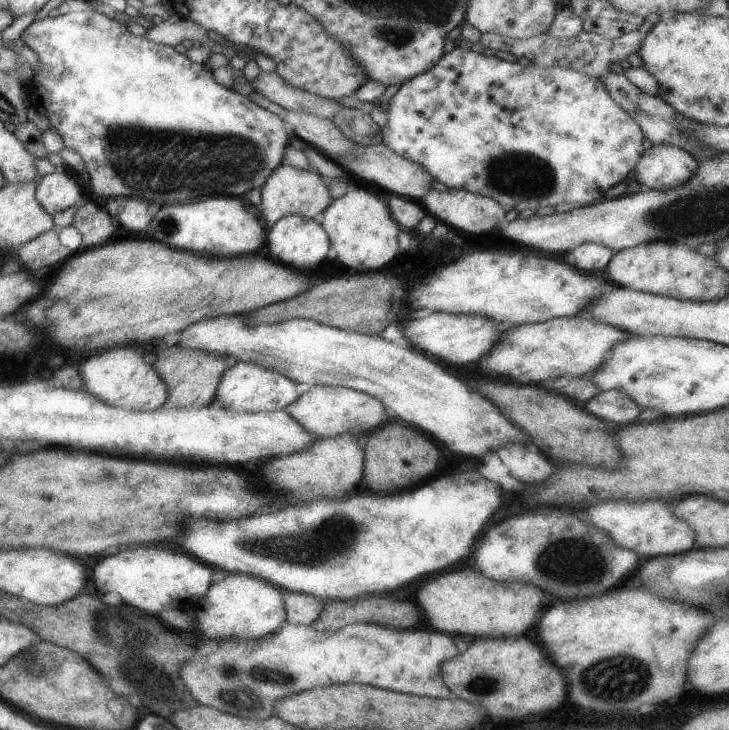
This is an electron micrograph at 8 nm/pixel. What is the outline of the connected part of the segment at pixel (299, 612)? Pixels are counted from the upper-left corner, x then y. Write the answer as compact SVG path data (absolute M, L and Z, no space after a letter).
M282 590L281 600L285 607L286 622L293 625L309 625L319 616L324 601L303 593Z

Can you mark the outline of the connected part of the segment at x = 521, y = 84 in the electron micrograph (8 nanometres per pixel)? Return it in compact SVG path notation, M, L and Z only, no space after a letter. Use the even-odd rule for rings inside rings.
M455 47L450 52L442 54L429 70L403 82L390 98L386 114L387 124L380 130L383 145L389 150L419 164L427 174L431 174L435 180L442 182L447 188L463 189L470 193L487 196L500 204L505 212L515 210L515 206L517 206L517 212L521 212L521 210L536 211L537 208L545 208L545 206L557 206L561 202L571 202L581 207L601 201L611 186L625 180L644 152L644 136L637 122L609 98L609 94L605 92L605 86L596 78L569 70L569 68L545 68L533 63L531 66L523 67L517 61L510 63L494 56L487 57L471 49L461 49L461 47Z

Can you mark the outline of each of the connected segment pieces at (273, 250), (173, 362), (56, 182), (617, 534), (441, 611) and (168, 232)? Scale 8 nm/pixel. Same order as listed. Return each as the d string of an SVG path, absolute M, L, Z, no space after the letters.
M282 216L267 232L267 250L270 259L276 260L285 266L293 267L303 273L303 270L319 270L319 264L326 264L327 249L330 242L317 219L307 220L302 216Z
M165 346L159 349L156 360L152 363L153 370L159 374L159 378L165 382L167 387L167 400L163 402L163 408L201 408L211 404L215 399L215 392L219 384L221 374L227 370L230 362L227 358L215 356L211 352Z
M56 170L53 174L39 177L36 183L37 204L49 214L57 214L66 208L78 205L84 199L77 182L65 171Z
M603 500L587 509L576 511L581 522L605 532L613 544L635 552L641 558L671 556L695 548L693 528L675 518L671 503L660 500Z
M461 568L461 570L451 570L451 572L441 572L437 576L431 576L417 590L417 598L414 601L422 612L422 620L427 620L438 632L452 636L466 634L472 638L507 638L523 636L531 626L535 626L541 612L549 605L549 600L551 600L549 594L545 594L533 584L495 582L495 580L484 577L480 572L474 572L474 569Z
M213 196L199 202L161 206L150 220L153 238L179 250L196 252L207 257L253 255L265 242L265 226L257 216L245 212L239 197Z

